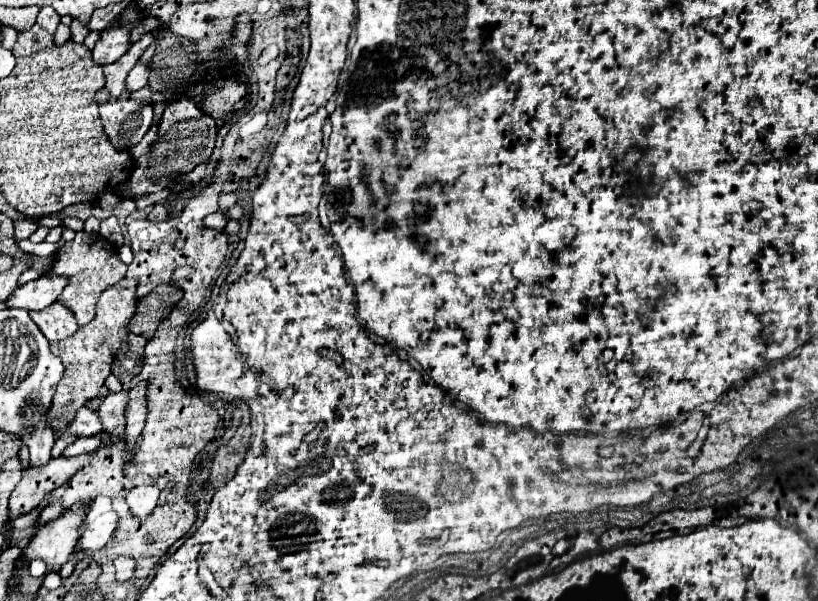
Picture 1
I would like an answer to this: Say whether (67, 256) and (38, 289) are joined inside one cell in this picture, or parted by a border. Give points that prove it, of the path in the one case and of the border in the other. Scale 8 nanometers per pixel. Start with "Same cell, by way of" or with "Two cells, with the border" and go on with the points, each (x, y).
Two cells, with the border (48, 273), (54, 275), (64, 275), (64, 277), (67, 278), (67, 285), (63, 288), (62, 294), (57, 298), (56, 303)

